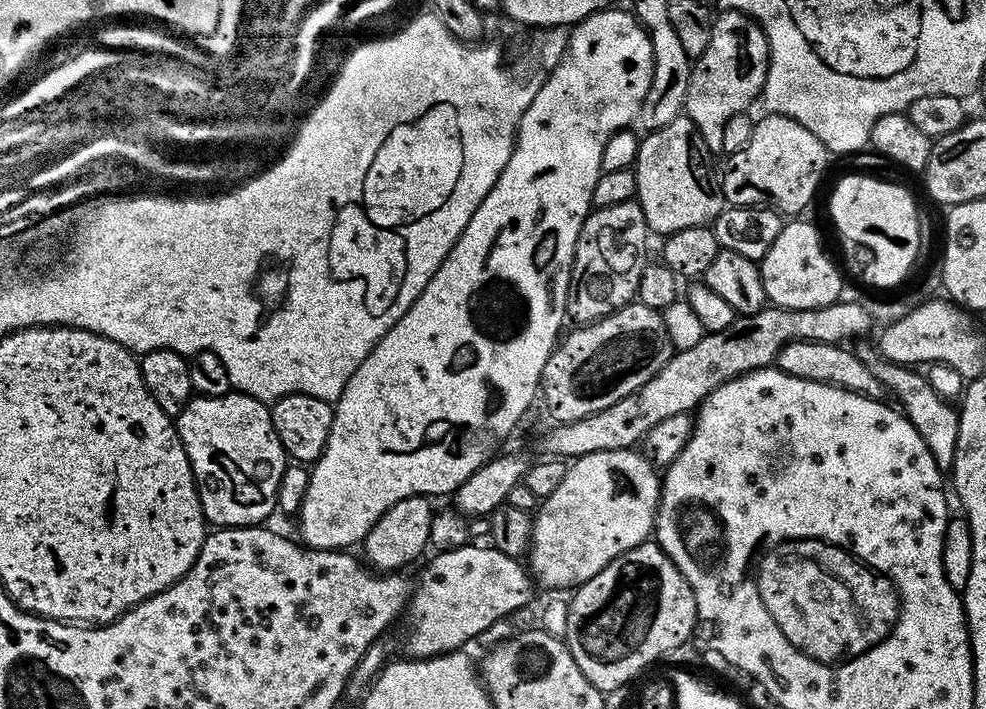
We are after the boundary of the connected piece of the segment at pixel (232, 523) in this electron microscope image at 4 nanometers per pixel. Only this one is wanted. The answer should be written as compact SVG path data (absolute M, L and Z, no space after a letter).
M235 390L218 397L197 395L174 423L196 479L205 521L216 528L263 525L276 508L283 474L290 464L272 425L269 405Z

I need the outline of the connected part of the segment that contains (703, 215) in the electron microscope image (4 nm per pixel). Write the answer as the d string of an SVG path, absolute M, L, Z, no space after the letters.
M685 115L674 118L670 126L662 126L662 130L649 132L641 139L634 165L635 199L648 223L649 233L671 234L690 226L707 225L724 211L723 192L719 187L708 185L712 176L708 159L709 153L696 135L696 128Z

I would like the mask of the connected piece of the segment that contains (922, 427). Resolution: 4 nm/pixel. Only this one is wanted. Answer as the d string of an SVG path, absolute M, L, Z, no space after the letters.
M880 362L880 365L875 365L874 375L881 385L884 384L892 392L897 392L900 395L900 400L903 411L908 417L908 421L918 430L918 434L922 434L922 438L926 442L928 449L934 454L937 464L941 469L948 470L952 467L952 459L956 457L956 443L958 442L958 426L960 425L960 414L955 407L951 408L922 377L919 376L919 371L913 370L908 366L901 366L889 362Z

